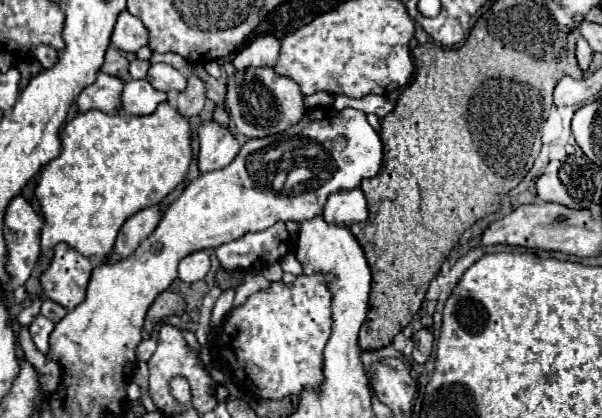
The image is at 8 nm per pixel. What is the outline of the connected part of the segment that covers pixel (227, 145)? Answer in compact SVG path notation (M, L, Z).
M214 120L206 122L198 130L198 136L200 136L200 154L198 154L200 172L212 172L222 166L228 166L240 150L236 136L218 126Z

